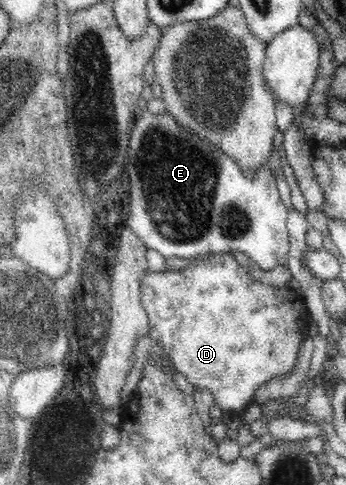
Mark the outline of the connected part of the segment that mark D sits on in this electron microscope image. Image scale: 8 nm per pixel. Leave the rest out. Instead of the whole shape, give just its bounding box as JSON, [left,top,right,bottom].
[142,253,311,412]

